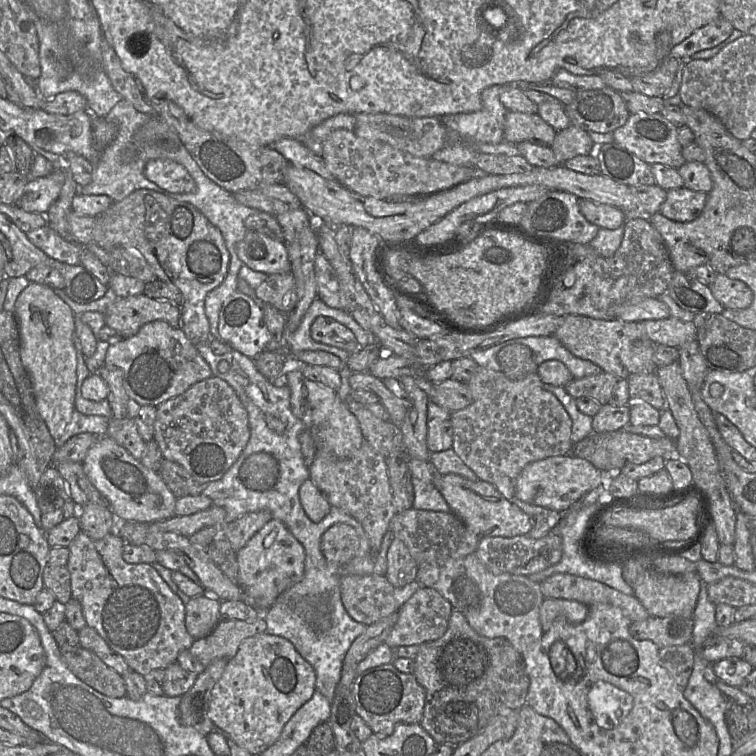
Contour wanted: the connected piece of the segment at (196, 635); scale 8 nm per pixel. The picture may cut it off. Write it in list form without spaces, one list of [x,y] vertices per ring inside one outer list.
[[[205,593],[190,598],[185,604],[185,627],[194,640],[206,637],[217,625],[220,602],[216,597]]]

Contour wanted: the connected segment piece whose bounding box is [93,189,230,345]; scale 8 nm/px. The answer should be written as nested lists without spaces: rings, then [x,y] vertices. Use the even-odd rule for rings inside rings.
[[[139,189],[119,202],[113,202],[102,214],[96,217],[93,241],[104,250],[115,247],[133,249],[152,267],[156,279],[174,285],[182,294],[181,328],[194,343],[209,342],[210,324],[205,312],[205,300],[210,291],[225,279],[230,263],[230,254],[220,230],[214,226],[196,207],[161,193]]]

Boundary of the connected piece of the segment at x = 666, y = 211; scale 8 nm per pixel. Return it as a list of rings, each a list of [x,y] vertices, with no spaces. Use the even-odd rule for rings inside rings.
[[[674,188],[667,191],[666,199],[659,212],[677,222],[691,222],[698,218],[707,201],[707,193],[688,188]]]

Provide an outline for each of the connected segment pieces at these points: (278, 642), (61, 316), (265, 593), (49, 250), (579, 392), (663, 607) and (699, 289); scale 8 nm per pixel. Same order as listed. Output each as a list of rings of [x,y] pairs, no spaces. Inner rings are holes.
[[[261,633],[244,639],[236,654],[228,660],[220,678],[214,685],[208,706],[208,717],[214,730],[221,731],[226,738],[253,755],[260,755],[279,738],[283,727],[294,713],[304,705],[316,691],[316,674],[313,667],[297,652],[287,639]]]
[[[30,282],[18,295],[15,317],[20,333],[20,357],[30,376],[37,409],[50,434],[59,439],[75,410],[77,357],[74,346],[75,314],[52,287]]]
[[[277,519],[266,523],[252,536],[247,544],[236,552],[236,560],[243,601],[255,608],[261,615],[275,603],[281,593],[304,577],[304,547]]]
[[[48,224],[26,233],[27,238],[49,257],[70,265],[80,264],[81,246],[63,239]]]
[[[600,372],[580,379],[573,379],[565,386],[565,389],[575,399],[592,398],[602,406],[608,404],[618,380],[610,373]]]
[[[696,572],[679,575],[644,573],[642,578],[637,578],[632,589],[633,595],[652,617],[692,616],[700,592],[700,577]]]
[[[674,271],[667,292],[678,306],[691,313],[721,314],[725,310],[713,296],[710,286],[691,272]]]

